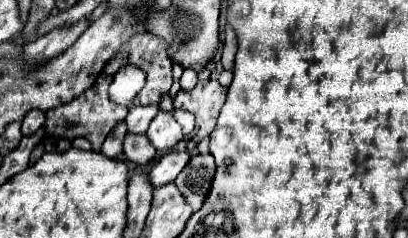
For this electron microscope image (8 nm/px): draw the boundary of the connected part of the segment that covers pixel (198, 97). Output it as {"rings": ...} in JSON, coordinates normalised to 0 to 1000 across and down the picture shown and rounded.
{"rings":[[[485,340],[485,357],[471,382],[441,382],[436,408],[424,420],[426,458],[466,466],[480,492],[485,559],[480,584],[495,592],[515,550],[529,534],[534,475],[554,424],[554,374],[525,340]]]}

